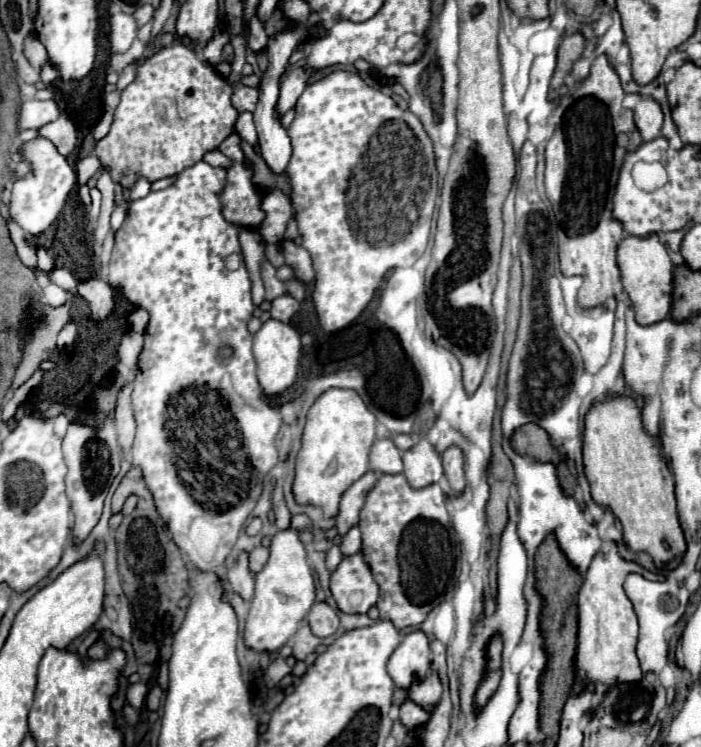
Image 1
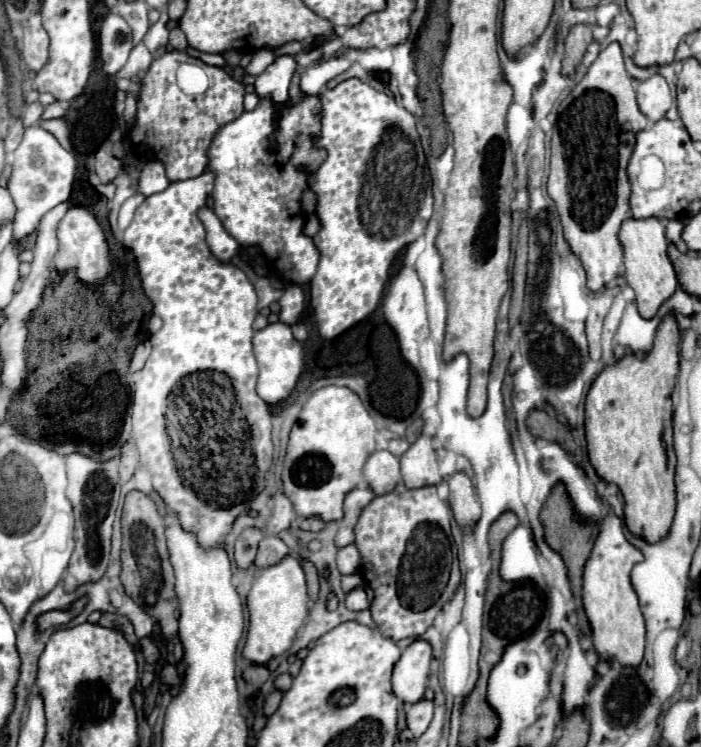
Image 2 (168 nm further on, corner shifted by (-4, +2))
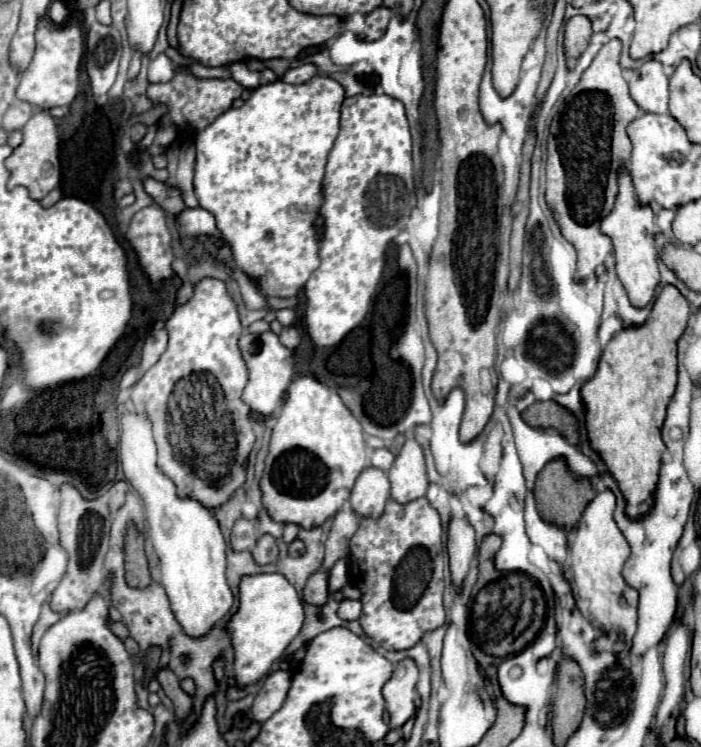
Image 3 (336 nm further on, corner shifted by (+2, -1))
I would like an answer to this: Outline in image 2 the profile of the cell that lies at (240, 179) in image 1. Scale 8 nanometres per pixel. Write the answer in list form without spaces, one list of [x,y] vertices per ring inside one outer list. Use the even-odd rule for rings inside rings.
[[[303,94],[299,102],[287,100],[283,108],[275,108],[271,98],[261,98],[257,108],[243,112],[239,118],[227,122],[217,130],[207,150],[207,172],[215,174],[213,184],[213,210],[227,228],[227,232],[243,246],[243,248],[257,248],[263,256],[267,266],[281,282],[287,284],[307,284],[319,262],[319,250],[313,244],[313,238],[303,234],[303,208],[301,208],[301,194],[309,186],[309,174],[313,174],[327,152],[315,146],[315,138],[321,134],[321,98]]]

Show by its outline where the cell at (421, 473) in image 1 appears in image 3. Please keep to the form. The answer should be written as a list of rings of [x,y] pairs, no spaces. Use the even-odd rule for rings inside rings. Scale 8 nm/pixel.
[[[413,437],[405,441],[401,453],[395,457],[393,467],[389,469],[389,481],[391,497],[399,503],[409,503],[427,493],[429,479],[425,469],[425,457],[421,445]]]

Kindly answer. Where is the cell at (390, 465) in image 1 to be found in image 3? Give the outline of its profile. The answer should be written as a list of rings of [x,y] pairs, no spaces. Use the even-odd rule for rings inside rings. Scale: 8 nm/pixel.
[[[367,467],[357,477],[351,491],[351,507],[363,517],[379,517],[389,499],[387,473],[377,467]]]

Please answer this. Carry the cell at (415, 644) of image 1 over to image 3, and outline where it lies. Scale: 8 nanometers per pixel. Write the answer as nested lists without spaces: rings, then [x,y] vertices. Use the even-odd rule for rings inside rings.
[[[405,657],[397,663],[391,679],[383,687],[383,697],[387,711],[391,713],[391,727],[401,727],[415,713],[415,685],[419,679],[417,663],[411,657]]]

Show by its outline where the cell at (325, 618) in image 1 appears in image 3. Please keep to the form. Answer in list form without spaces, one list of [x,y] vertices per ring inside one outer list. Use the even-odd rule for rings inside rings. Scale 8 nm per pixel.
[[[261,535],[261,537],[257,539],[257,545],[251,549],[251,555],[253,555],[253,559],[255,559],[259,565],[277,563],[277,561],[279,561],[277,541],[275,541],[271,535]]]

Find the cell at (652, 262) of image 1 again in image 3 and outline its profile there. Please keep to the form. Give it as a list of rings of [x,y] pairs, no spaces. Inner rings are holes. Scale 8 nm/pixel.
[[[625,169],[619,173],[619,195],[615,201],[615,209],[601,221],[601,231],[613,239],[617,277],[623,283],[629,295],[629,301],[633,303],[633,307],[639,307],[639,309],[645,307],[653,299],[655,287],[659,285],[659,279],[661,279],[659,265],[657,265],[659,255],[655,249],[657,225],[655,225],[655,215],[651,207],[641,207],[637,203],[633,183]]]

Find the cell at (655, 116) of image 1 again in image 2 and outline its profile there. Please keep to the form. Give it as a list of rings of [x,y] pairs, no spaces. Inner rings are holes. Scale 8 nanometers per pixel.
[[[653,74],[647,80],[637,80],[637,104],[649,120],[655,122],[665,118],[671,102],[673,96],[669,84],[661,74]]]

